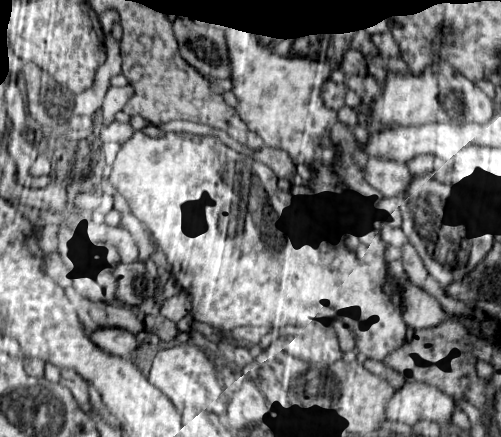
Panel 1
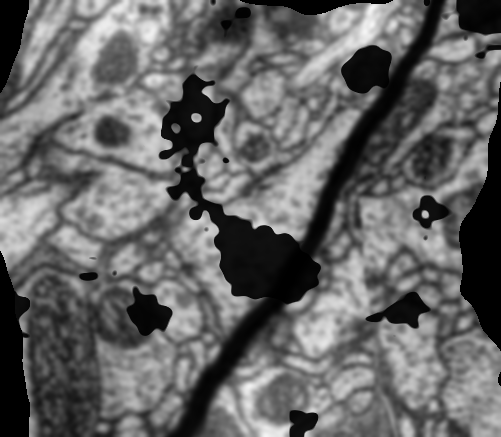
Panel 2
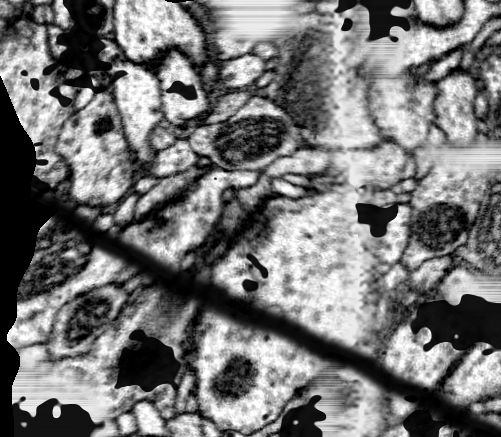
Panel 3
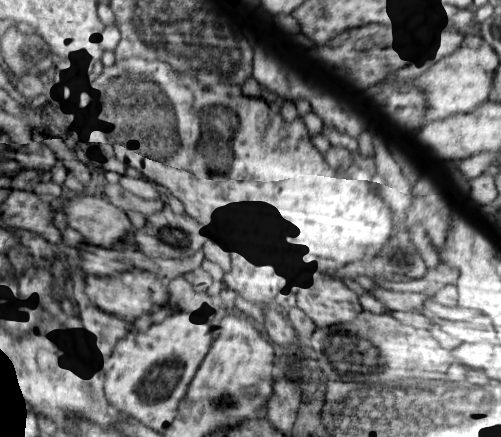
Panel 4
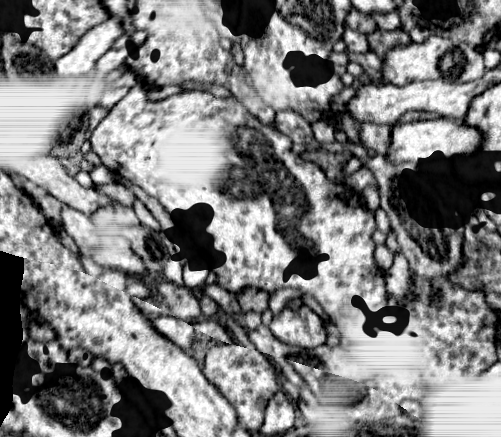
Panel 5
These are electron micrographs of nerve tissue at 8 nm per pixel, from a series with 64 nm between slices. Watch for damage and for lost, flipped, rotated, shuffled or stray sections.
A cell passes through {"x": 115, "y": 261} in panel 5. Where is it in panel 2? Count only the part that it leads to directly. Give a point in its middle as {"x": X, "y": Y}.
{"x": 261, "y": 97}

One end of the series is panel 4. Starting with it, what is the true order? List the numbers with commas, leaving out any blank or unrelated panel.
4, 2, 3, 1, 5

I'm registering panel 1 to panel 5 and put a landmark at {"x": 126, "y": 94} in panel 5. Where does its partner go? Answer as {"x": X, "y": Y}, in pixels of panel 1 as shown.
{"x": 133, "y": 132}

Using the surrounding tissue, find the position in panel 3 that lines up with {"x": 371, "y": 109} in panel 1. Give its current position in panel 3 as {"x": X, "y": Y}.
{"x": 112, "y": 194}

